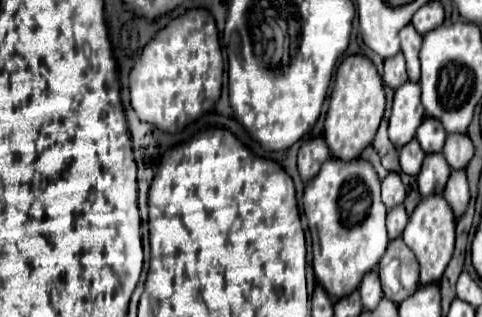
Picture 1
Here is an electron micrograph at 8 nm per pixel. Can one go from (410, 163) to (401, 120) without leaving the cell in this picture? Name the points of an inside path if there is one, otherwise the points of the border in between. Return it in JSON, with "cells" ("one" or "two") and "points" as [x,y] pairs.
{"cells":"two","points":[[398,149],[403,148],[403,146],[411,142],[413,138],[416,138]]}

